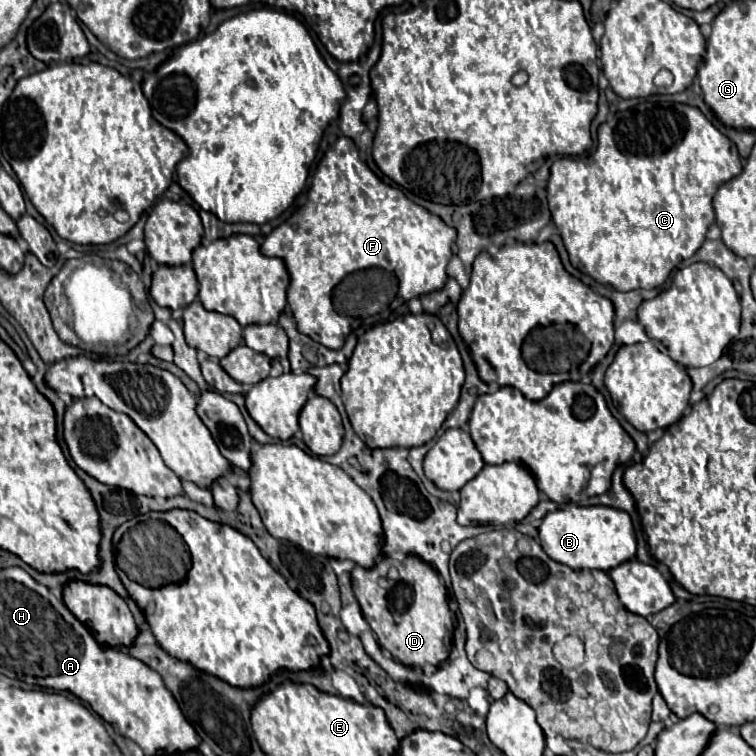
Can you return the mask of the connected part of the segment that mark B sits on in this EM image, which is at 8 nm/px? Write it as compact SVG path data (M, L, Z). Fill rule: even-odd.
M573 506L569 510L549 512L539 526L539 540L543 550L559 564L573 570L605 570L631 560L637 550L633 524L627 512L609 506Z

